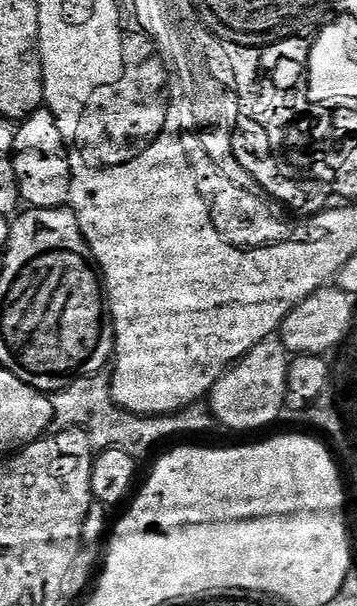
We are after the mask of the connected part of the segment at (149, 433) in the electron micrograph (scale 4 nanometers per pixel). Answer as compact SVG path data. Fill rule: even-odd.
M100 373L90 379L82 379L69 385L63 391L50 396L51 414L54 422L63 429L85 431L95 449L116 447L136 457L147 455L158 443L171 439L174 435L199 435L213 427L213 416L206 406L186 407L173 415L131 415L123 411L111 396L111 375Z

